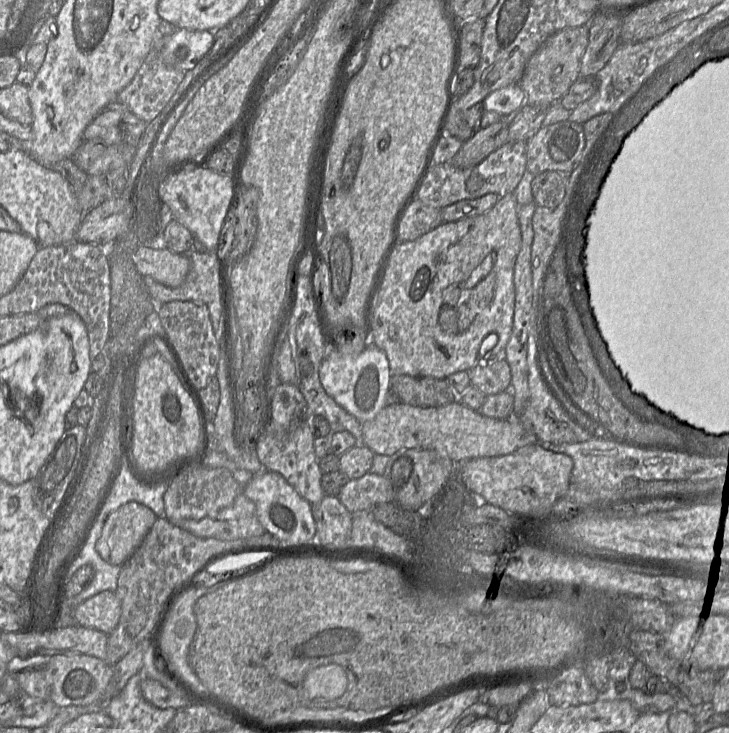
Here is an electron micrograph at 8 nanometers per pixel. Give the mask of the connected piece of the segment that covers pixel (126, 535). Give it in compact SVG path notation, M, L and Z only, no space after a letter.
M131 501L121 505L105 520L95 549L111 565L122 566L157 520L147 506Z

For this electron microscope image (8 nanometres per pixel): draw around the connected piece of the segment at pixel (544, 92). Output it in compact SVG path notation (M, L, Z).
M589 24L561 29L549 36L529 58L520 87L526 93L526 104L552 105L568 92L580 77L580 62L588 45Z

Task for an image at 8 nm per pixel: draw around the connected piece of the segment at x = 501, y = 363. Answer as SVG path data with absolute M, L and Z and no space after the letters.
M504 358L477 363L469 371L470 383L486 396L510 390L511 372Z

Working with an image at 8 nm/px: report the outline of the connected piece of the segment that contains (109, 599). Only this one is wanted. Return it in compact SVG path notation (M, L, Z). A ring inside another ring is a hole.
M103 591L79 604L73 617L75 624L109 635L119 623L121 604L115 592Z

